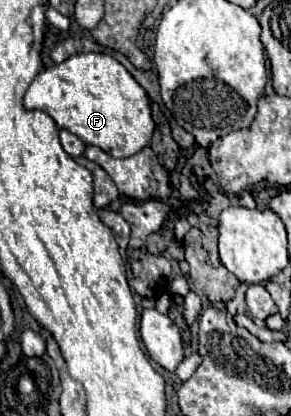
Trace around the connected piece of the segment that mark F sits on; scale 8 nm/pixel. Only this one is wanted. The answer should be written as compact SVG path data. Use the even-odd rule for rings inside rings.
M77 53L61 65L41 71L25 93L25 109L49 113L61 129L69 129L85 145L95 145L113 157L139 153L155 131L145 89L119 61L103 53Z

